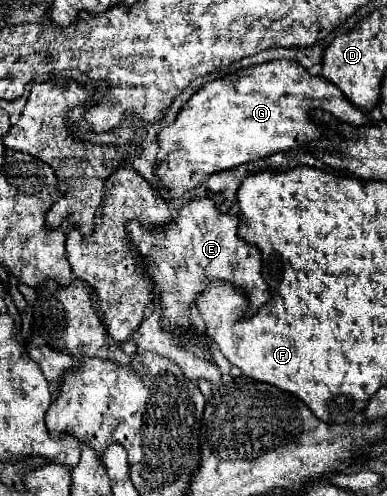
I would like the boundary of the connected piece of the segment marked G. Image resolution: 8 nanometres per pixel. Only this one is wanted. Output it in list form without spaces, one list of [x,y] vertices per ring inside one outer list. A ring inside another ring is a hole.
[[[287,58],[237,70],[221,80],[203,84],[181,108],[175,124],[159,132],[155,170],[159,184],[165,186],[171,196],[181,196],[203,184],[213,172],[287,152],[319,138],[343,140],[337,130],[313,120],[315,110],[329,112],[339,124],[353,128],[367,124],[367,116],[351,106],[335,84],[323,76],[311,76],[307,68]]]

